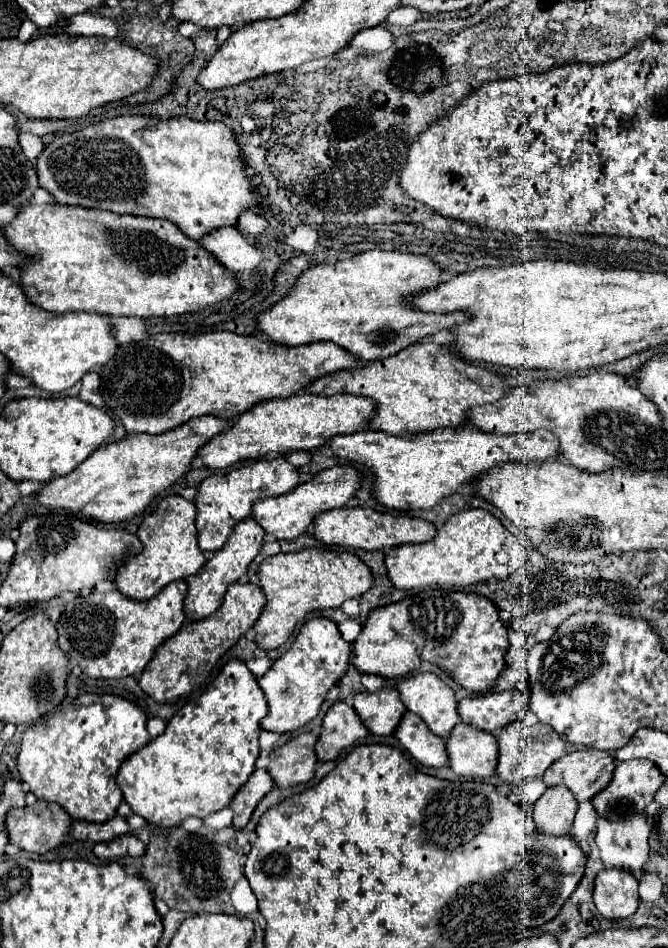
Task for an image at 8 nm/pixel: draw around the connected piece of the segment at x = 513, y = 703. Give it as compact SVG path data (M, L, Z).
M521 691L489 693L479 697L465 697L459 701L459 715L463 723L469 723L481 731L493 733L515 721L527 703L527 695Z

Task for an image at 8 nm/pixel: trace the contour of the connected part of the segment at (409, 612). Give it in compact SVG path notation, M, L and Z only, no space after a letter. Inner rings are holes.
M425 589L403 601L373 609L363 625L363 631L353 643L351 661L361 673L373 673L389 679L401 679L407 673L419 669L423 661L427 661L447 671L451 679L469 693L487 693L495 687L495 681L505 667L507 649L509 649L507 627L499 619L497 607L487 597L475 593L461 593L461 591Z

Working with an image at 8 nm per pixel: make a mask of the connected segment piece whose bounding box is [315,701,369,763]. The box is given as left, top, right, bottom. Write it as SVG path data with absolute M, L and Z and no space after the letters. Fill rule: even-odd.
M345 701L333 703L333 707L323 717L321 735L315 745L317 759L321 763L337 759L337 755L343 749L353 745L357 739L367 737L367 733L369 731L365 729L365 725L361 723L361 719L357 717L355 709L349 703Z

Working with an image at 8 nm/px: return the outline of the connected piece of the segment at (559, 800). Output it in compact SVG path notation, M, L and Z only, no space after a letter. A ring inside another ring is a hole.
M565 785L547 787L533 805L533 819L541 833L567 835L577 811L577 799Z

